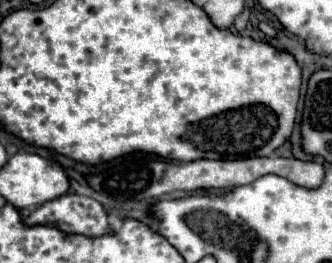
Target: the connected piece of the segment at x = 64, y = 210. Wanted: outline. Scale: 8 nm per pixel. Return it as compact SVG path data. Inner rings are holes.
M63 194L51 202L45 202L25 218L25 224L55 226L65 234L83 236L105 236L113 232L105 208L97 200L79 194ZM59 220L63 220L63 224Z

